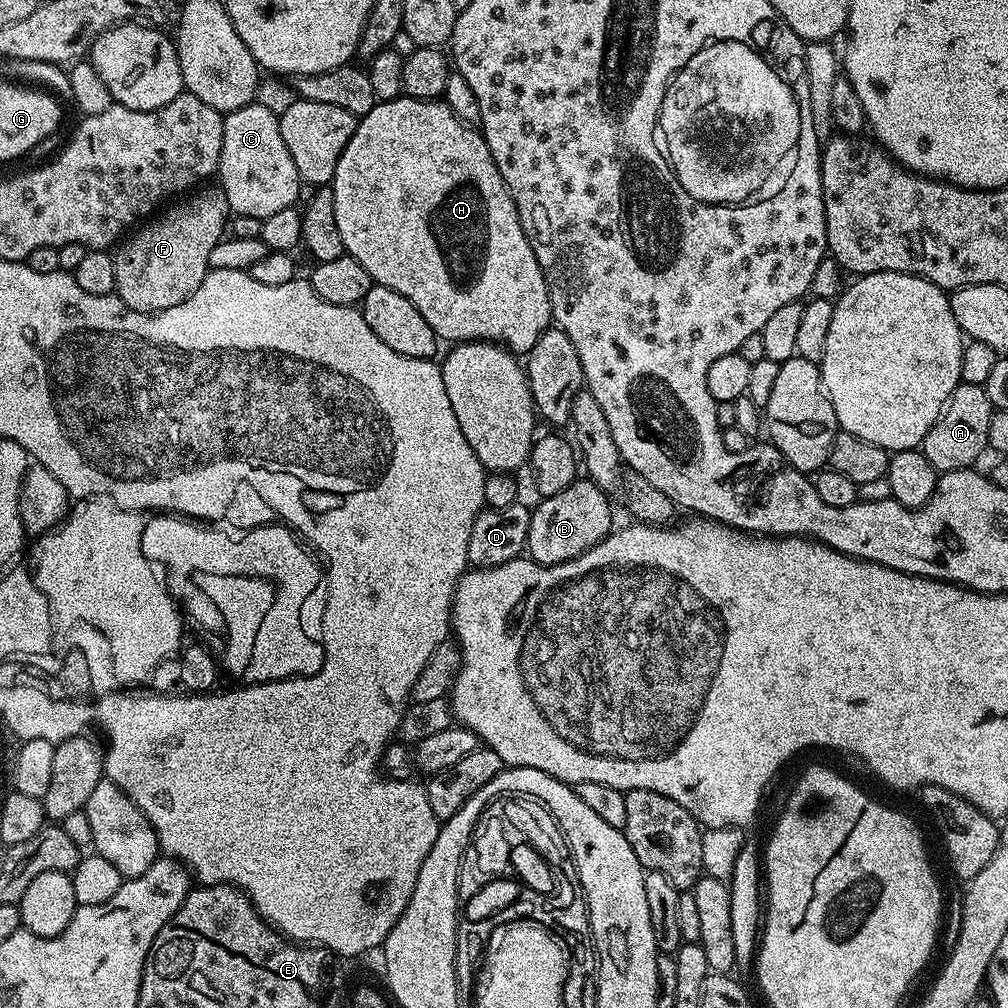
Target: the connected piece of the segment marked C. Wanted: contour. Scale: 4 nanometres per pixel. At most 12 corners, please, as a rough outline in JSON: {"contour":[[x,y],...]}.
{"contour":[[253,102],[224,116],[218,186],[260,221],[302,181],[280,117]]}

